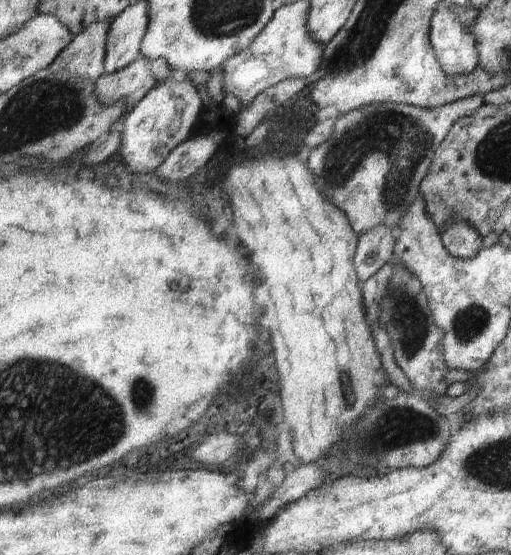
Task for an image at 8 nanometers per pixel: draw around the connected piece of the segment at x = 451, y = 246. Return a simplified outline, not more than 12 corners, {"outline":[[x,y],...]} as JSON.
{"outline":[[449,219],[442,246],[455,259],[471,259],[481,247],[479,233]]}

